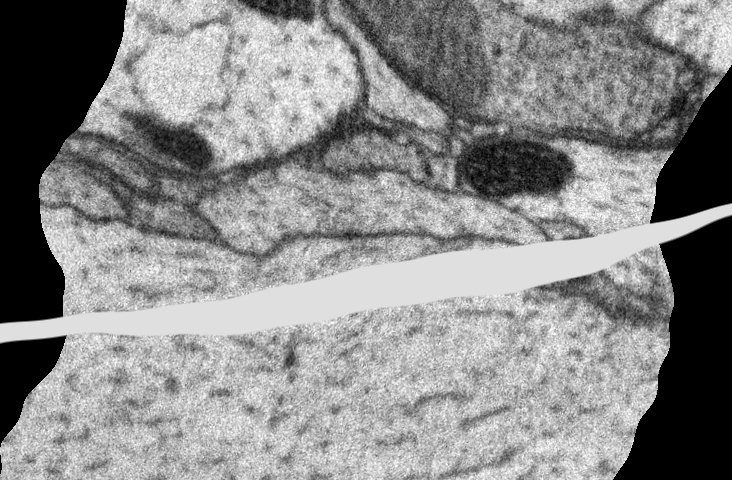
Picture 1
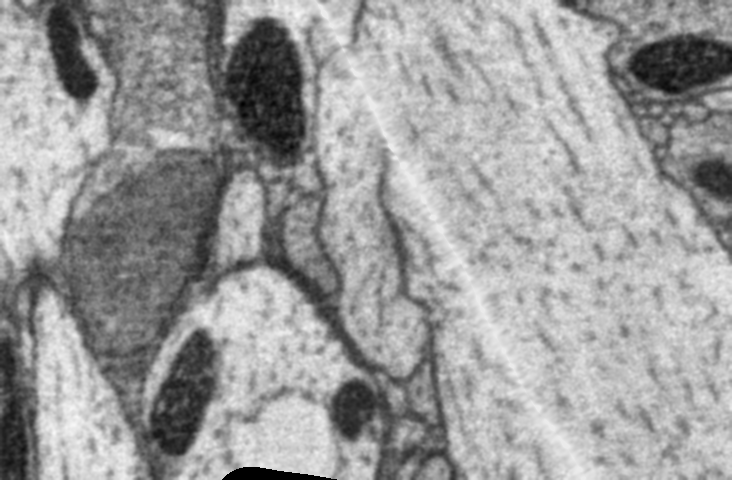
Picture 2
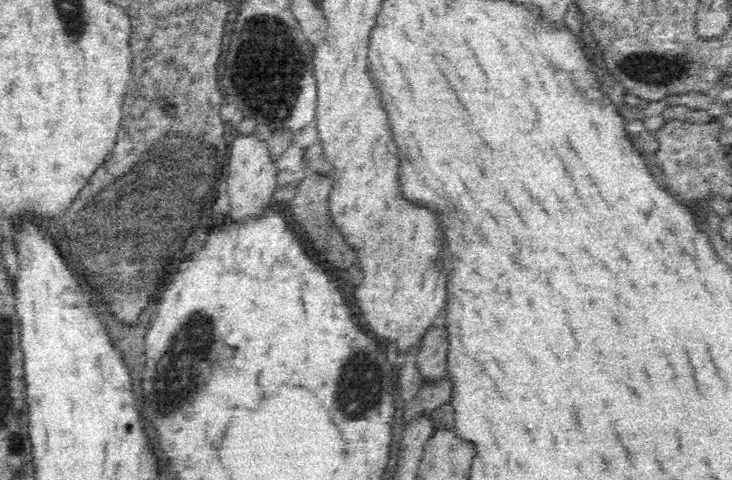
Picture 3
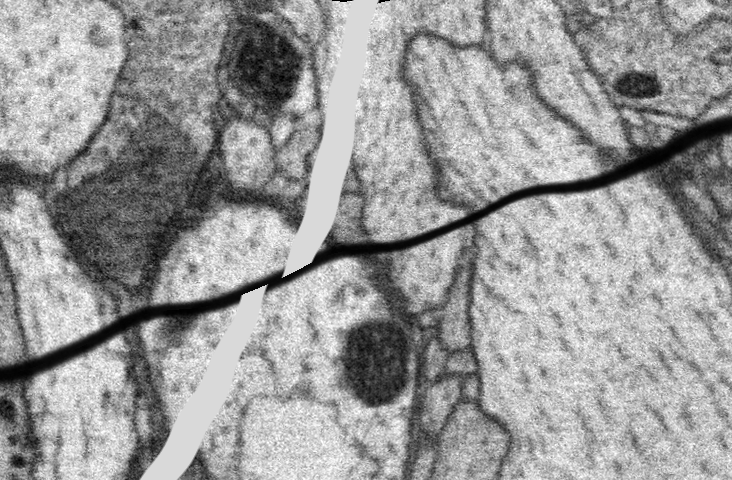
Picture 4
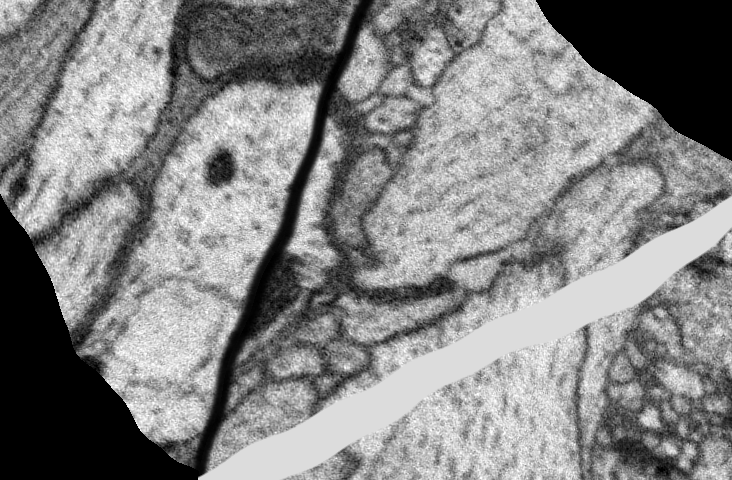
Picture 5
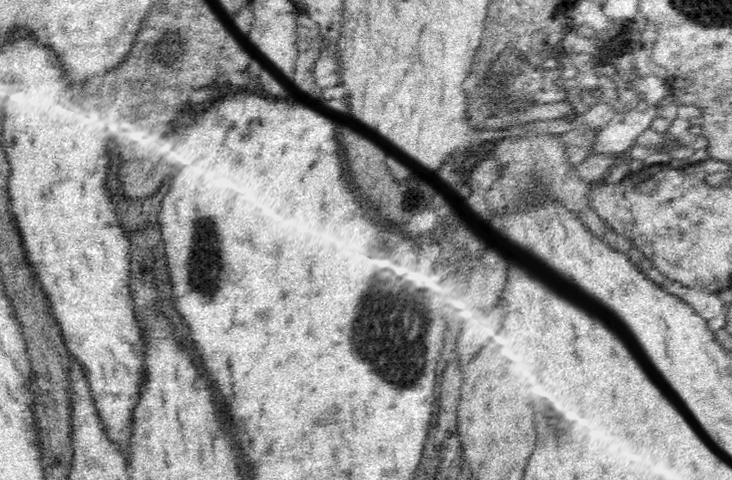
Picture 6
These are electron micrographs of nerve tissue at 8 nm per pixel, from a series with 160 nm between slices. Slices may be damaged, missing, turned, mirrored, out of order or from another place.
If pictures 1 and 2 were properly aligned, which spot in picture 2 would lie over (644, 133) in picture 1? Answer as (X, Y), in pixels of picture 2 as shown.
(177, 4)

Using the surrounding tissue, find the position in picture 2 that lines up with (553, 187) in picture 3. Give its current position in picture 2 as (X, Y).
(552, 181)

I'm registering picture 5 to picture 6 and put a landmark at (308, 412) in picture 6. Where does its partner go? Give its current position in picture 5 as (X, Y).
(204, 301)

